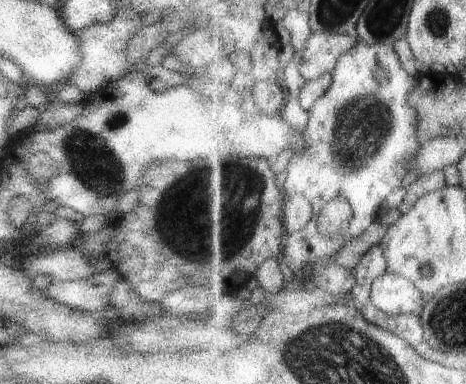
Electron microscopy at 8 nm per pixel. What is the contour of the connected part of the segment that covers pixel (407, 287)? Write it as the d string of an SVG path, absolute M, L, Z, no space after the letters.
M388 272L374 282L371 296L371 302L390 315L416 315L426 306L424 294L414 282Z

